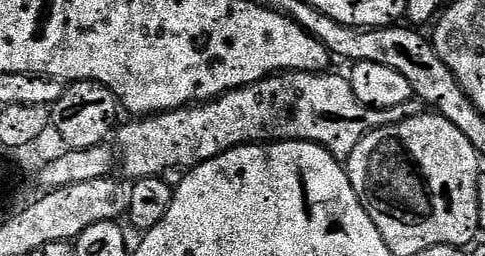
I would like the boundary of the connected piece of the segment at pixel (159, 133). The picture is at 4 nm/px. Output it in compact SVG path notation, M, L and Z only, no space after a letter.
M326 71L324 73L279 73L263 79L254 85L224 93L214 101L200 105L186 105L183 109L172 109L170 113L154 113L140 119L129 119L116 130L115 149L119 154L119 169L129 176L130 182L144 177L159 177L168 174L168 169L188 171L196 165L207 163L228 149L240 145L268 143L271 141L310 141L322 145L324 149L338 159L348 159L351 151L359 147L361 140L371 131L391 127L408 117L416 117L419 105L416 100L406 105L390 109L372 109L359 99L355 99L355 91L351 87L348 76Z

